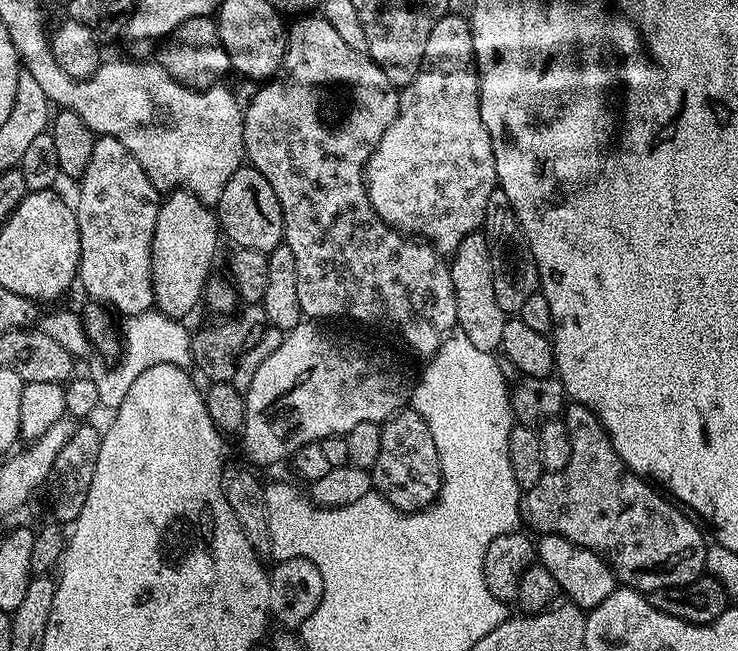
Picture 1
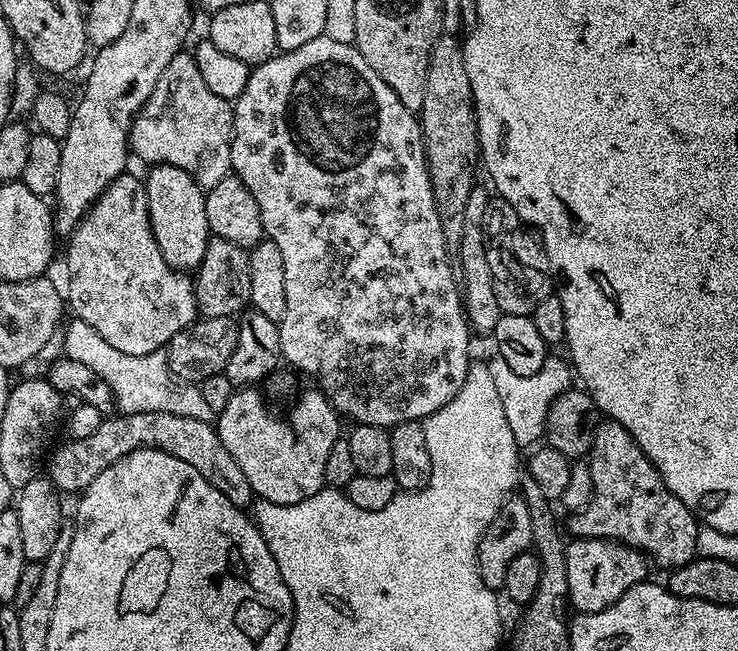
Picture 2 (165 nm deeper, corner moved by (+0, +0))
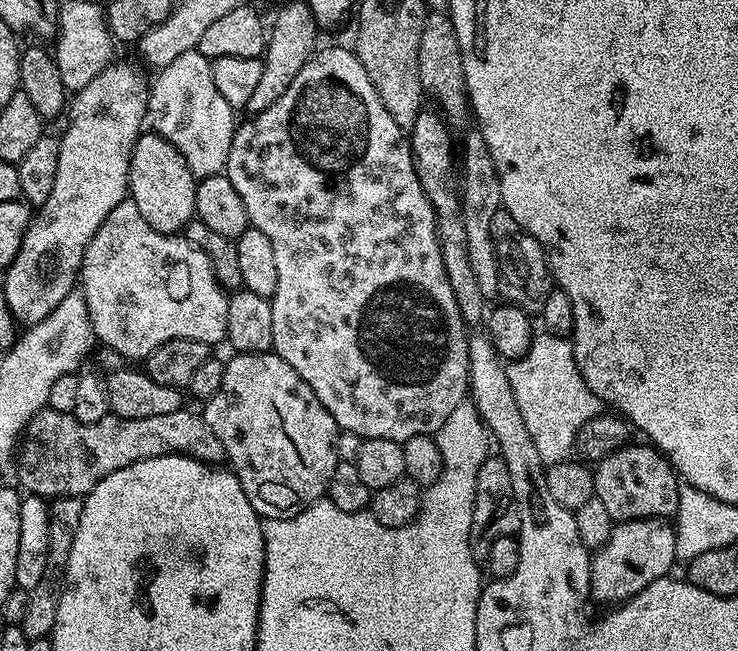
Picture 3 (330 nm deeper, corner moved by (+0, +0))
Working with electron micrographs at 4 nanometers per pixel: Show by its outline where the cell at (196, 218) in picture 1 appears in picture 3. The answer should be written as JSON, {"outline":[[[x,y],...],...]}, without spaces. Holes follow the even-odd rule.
{"outline":[[[148,130],[136,140],[130,158],[128,191],[142,218],[146,218],[156,232],[176,234],[191,223],[196,215],[194,194],[197,183],[198,177],[192,173],[190,166],[186,166],[186,158],[182,158],[182,154],[178,154],[166,138]]]}

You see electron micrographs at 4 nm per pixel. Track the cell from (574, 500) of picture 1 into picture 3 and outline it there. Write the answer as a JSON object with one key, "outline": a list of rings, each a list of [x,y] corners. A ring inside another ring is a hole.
{"outline":[[[629,442],[625,448],[612,452],[595,465],[592,477],[596,487],[595,499],[606,506],[614,522],[625,520],[659,520],[675,517],[678,510],[678,490],[681,479],[670,461],[647,443]]]}

